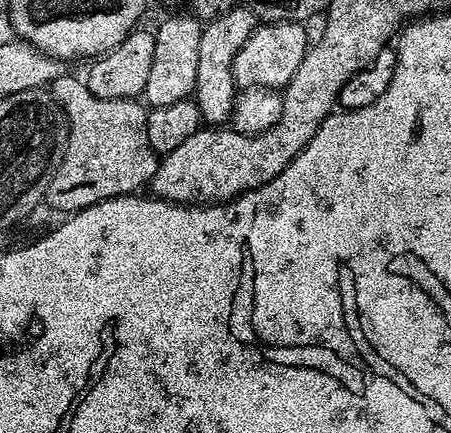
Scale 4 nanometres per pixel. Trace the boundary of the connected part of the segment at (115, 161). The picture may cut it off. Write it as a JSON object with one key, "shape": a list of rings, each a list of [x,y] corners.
{"shape":[[[61,75],[51,82],[49,92],[67,116],[67,146],[63,152],[63,162],[57,167],[47,188],[46,204],[51,204],[57,212],[63,213],[59,215],[70,215],[110,197],[126,197],[129,193],[142,190],[142,185],[143,188],[150,186],[161,157],[149,145],[148,110],[138,100],[129,97],[101,99],[89,91],[86,80],[79,78],[78,81],[77,78],[67,75]]]}

